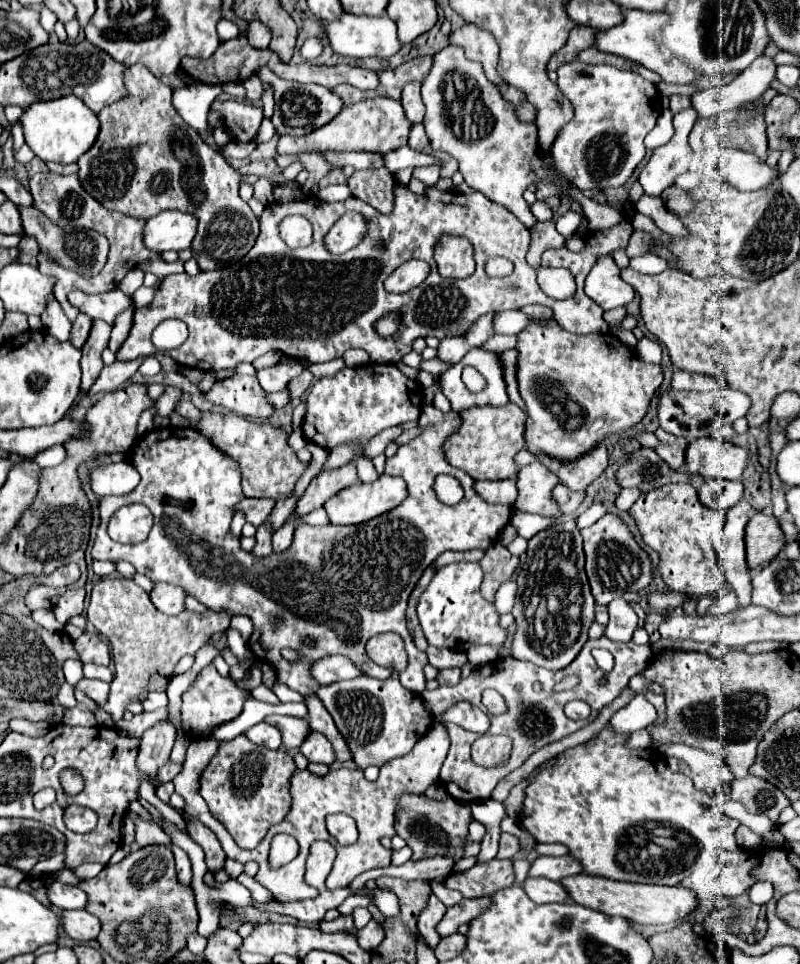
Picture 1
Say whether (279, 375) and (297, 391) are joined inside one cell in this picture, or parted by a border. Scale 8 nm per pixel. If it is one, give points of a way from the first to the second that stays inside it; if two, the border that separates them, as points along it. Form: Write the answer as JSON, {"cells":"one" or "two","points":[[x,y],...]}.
{"cells":"two","points":[[288,388],[289,383],[293,379],[296,379],[299,375],[301,375],[304,369]]}

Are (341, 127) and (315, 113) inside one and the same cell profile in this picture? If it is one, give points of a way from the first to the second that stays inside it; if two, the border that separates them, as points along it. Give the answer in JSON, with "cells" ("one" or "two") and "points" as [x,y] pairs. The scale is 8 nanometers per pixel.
{"cells":"two","points":[[280,136],[307,136],[309,133],[327,126],[338,116],[344,106]]}

